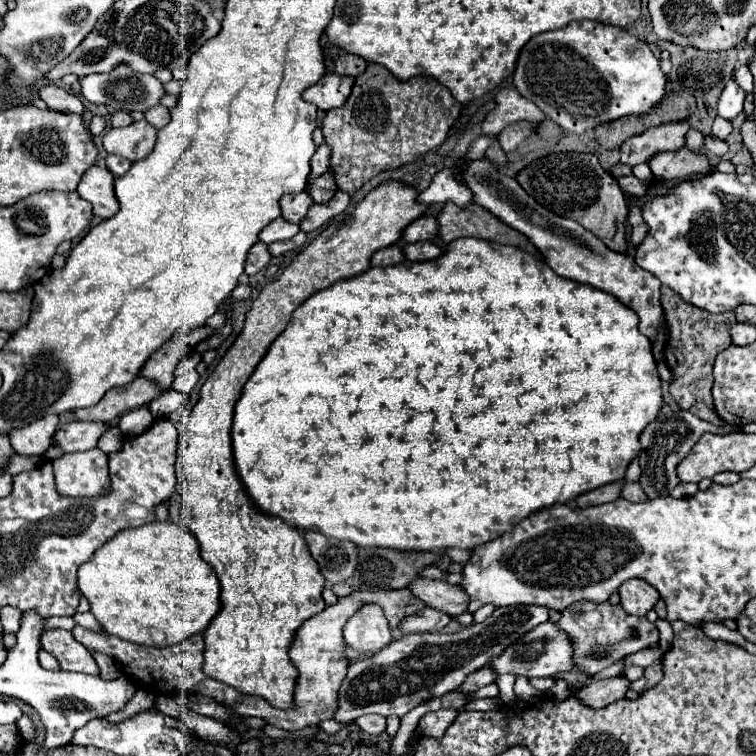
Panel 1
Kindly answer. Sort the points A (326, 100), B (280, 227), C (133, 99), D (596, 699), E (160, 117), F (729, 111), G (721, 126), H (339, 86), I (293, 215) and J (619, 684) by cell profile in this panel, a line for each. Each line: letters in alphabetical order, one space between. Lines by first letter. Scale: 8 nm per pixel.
A H
B
C
D J
E
F
G
I

